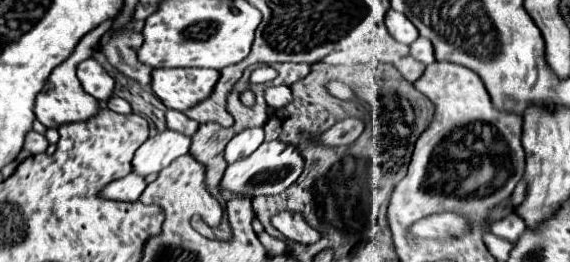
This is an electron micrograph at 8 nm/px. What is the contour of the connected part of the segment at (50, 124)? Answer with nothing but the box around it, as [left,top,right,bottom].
[34,19,114,128]

